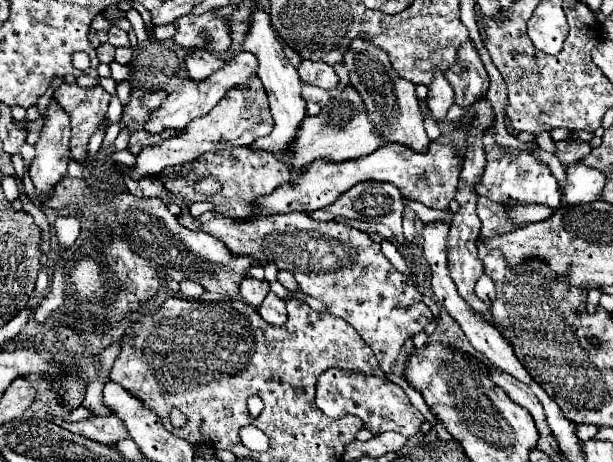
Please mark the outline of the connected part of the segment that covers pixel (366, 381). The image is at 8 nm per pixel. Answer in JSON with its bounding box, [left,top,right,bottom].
[316,369,426,437]

